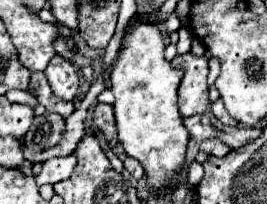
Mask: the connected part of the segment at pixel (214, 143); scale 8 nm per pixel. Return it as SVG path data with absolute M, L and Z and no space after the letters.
M212 138L212 140L204 140L204 142L202 142L202 146L200 146L200 150L202 150L202 152L206 152L206 154L210 154L210 156L220 158L220 156L228 154L232 148L228 148L222 140Z

